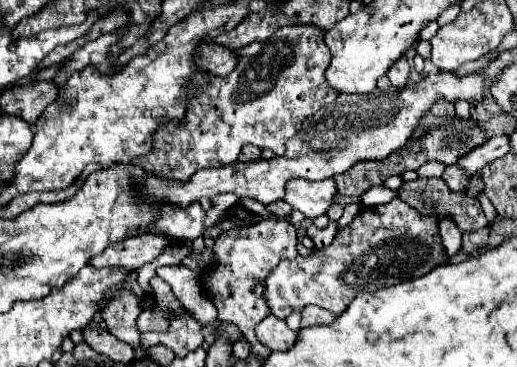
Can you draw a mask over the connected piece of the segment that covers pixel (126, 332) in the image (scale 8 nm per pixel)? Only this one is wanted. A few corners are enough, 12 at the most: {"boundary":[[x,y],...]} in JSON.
{"boundary":[[121,289],[103,311],[109,333],[139,347],[135,319],[151,301]]}

